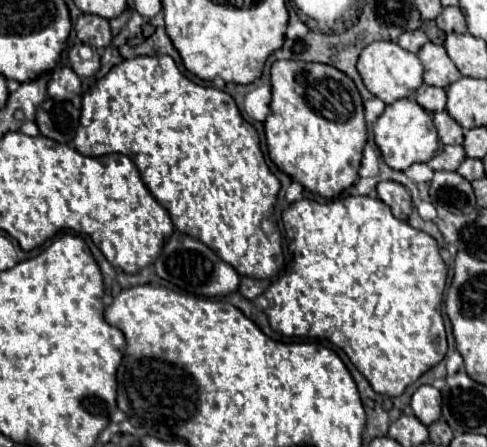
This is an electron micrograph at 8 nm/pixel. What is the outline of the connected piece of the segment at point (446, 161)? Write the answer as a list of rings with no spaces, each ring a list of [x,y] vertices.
[[[440,146],[436,156],[428,162],[432,170],[456,170],[466,158],[462,146]]]

